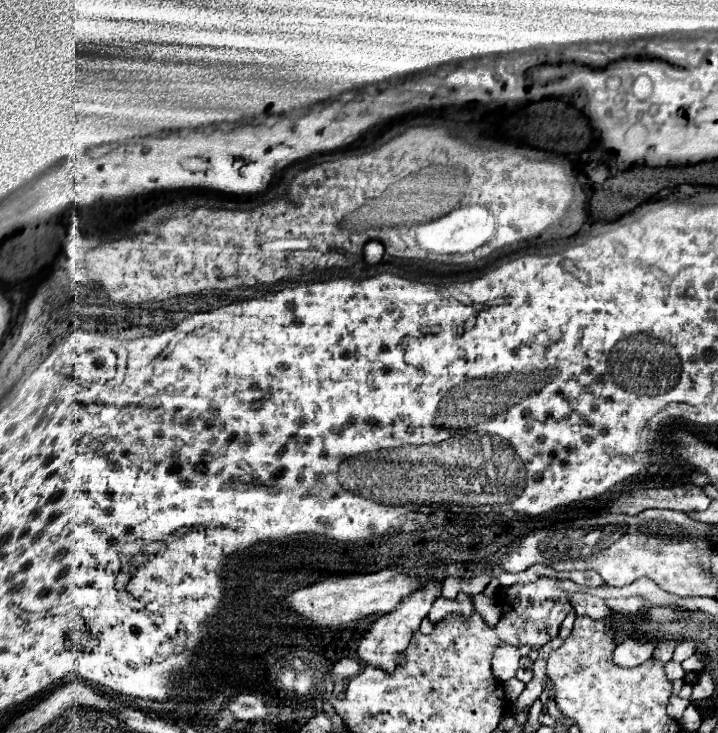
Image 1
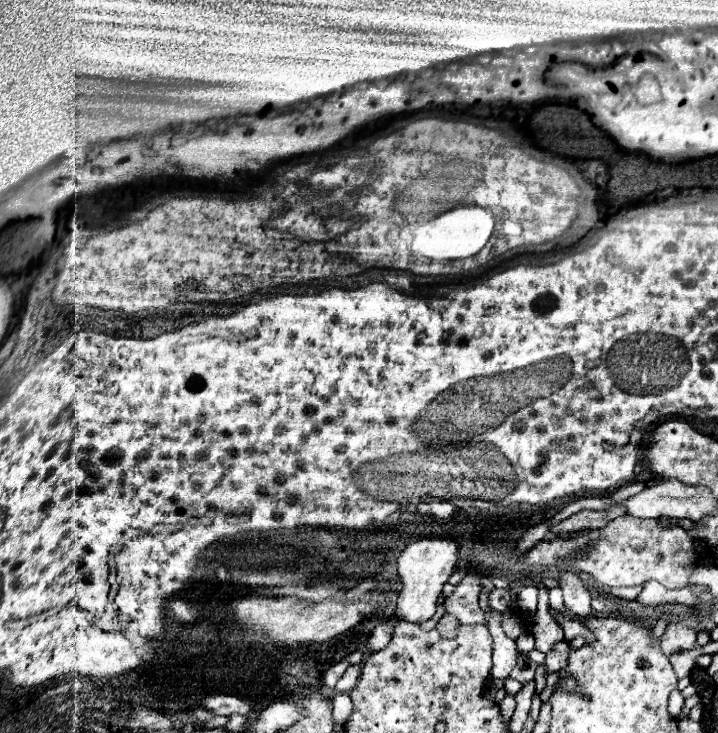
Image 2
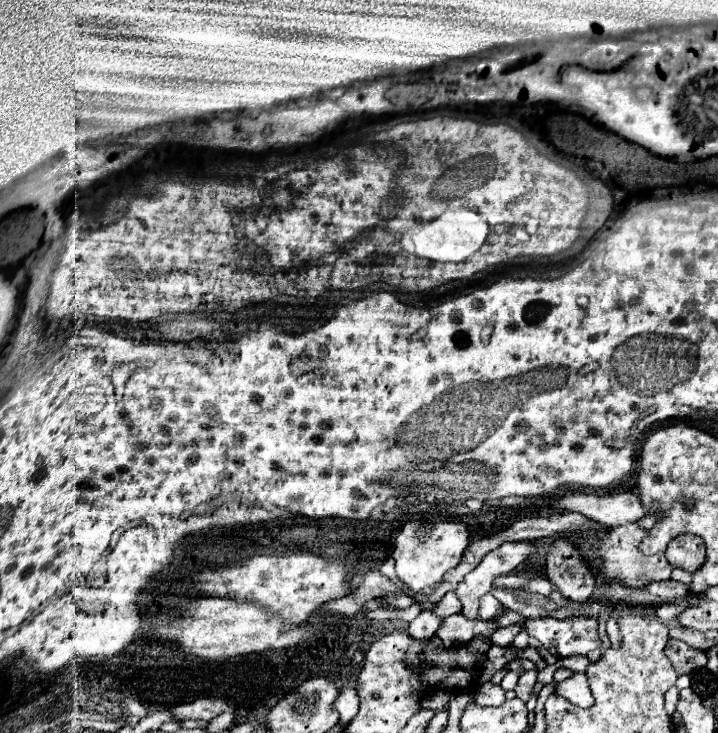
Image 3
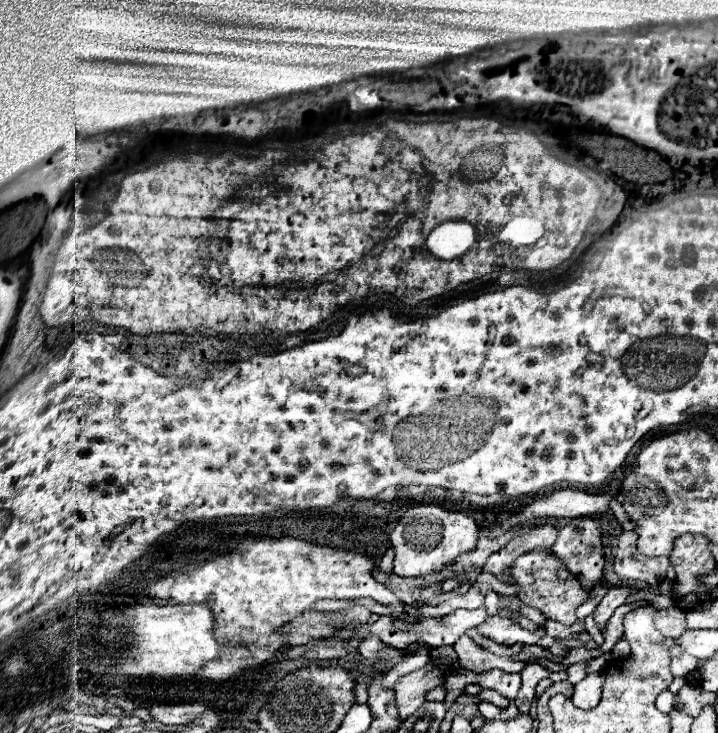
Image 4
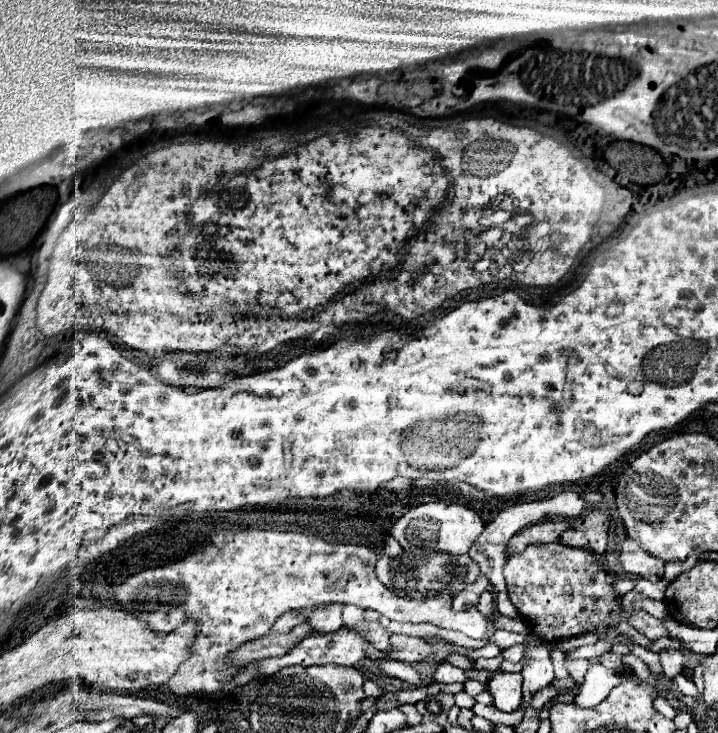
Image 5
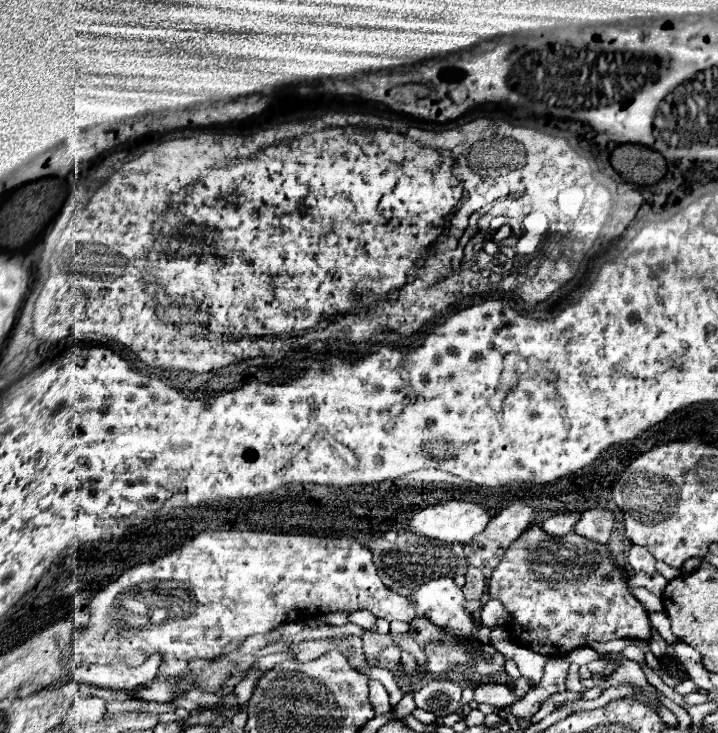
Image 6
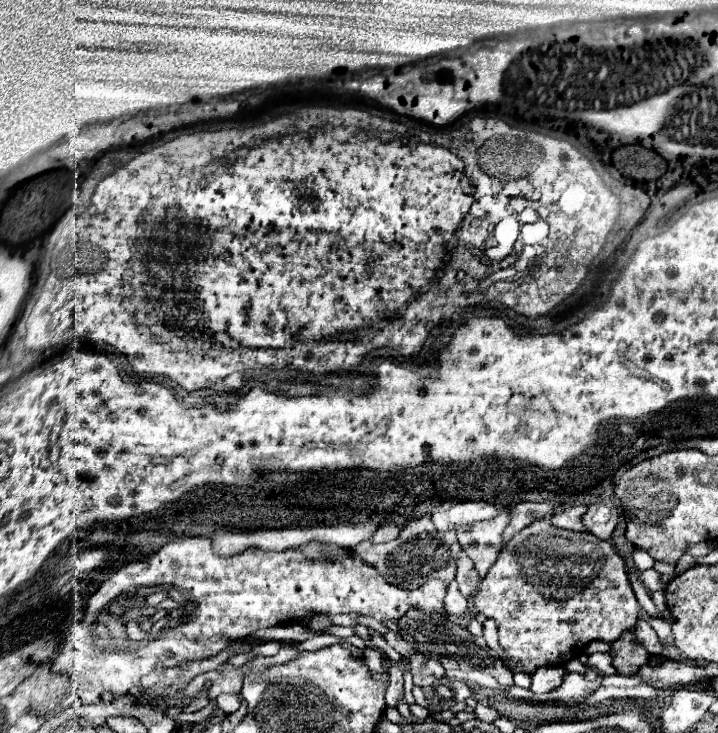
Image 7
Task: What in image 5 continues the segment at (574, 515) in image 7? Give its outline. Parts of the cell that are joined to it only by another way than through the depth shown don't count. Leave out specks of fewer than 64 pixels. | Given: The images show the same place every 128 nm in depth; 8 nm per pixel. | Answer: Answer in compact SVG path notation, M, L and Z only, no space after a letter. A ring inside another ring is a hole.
M548 520L548 522L540 522L534 526L528 526L524 530L520 530L516 536L512 536L512 540L508 542L506 554L518 554L522 552L526 546L530 544L548 544L548 542L556 542L558 536L568 528L570 524L564 520Z

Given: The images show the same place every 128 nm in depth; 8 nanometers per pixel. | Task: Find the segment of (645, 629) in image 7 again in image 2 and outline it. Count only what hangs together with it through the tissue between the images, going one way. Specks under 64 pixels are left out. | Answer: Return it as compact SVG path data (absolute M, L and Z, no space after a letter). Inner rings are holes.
M682 650L682 652L676 652L676 654L670 656L670 664L672 664L672 668L674 668L674 672L676 672L678 678L688 676L688 672L694 666L694 658L698 654L700 654L698 650Z

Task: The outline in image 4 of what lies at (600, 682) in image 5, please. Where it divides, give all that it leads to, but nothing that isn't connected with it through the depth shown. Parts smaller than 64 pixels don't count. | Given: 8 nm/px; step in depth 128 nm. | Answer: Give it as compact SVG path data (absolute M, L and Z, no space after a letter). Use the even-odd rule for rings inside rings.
M602 672L588 674L582 682L578 682L578 684L574 686L574 694L572 694L574 706L578 706L578 708L582 708L582 710L592 710L592 708L596 708L596 704L600 702L602 682L604 682L604 674L602 674Z

